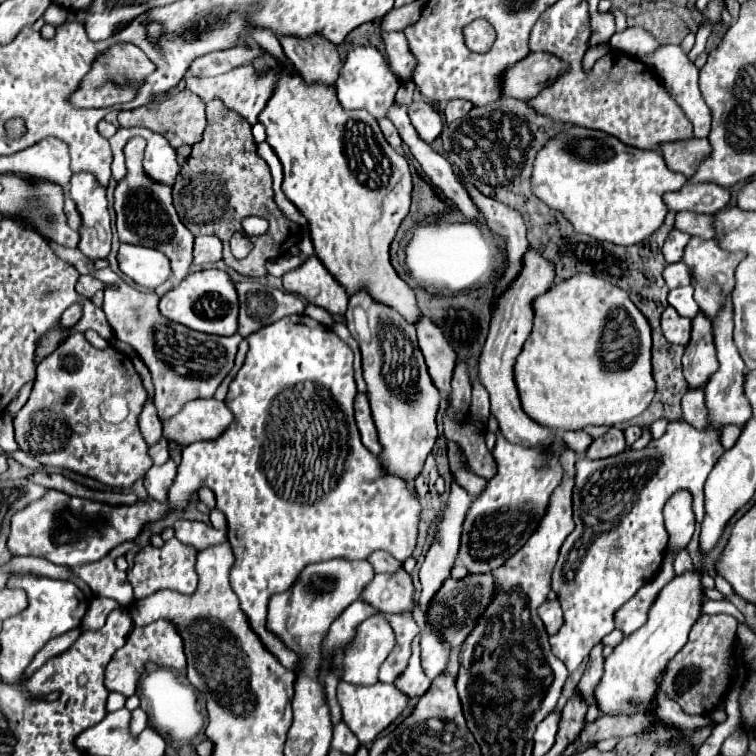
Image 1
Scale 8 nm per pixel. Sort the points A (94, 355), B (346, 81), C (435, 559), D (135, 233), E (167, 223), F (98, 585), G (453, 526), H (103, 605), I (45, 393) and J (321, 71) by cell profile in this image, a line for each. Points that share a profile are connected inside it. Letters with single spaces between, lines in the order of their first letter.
A I
B
C G
D E
F
H
J

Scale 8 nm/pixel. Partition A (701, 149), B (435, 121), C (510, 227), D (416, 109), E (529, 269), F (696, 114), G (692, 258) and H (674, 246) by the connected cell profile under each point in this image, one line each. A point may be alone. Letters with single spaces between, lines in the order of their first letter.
A
B D
C
E
F
G
H

